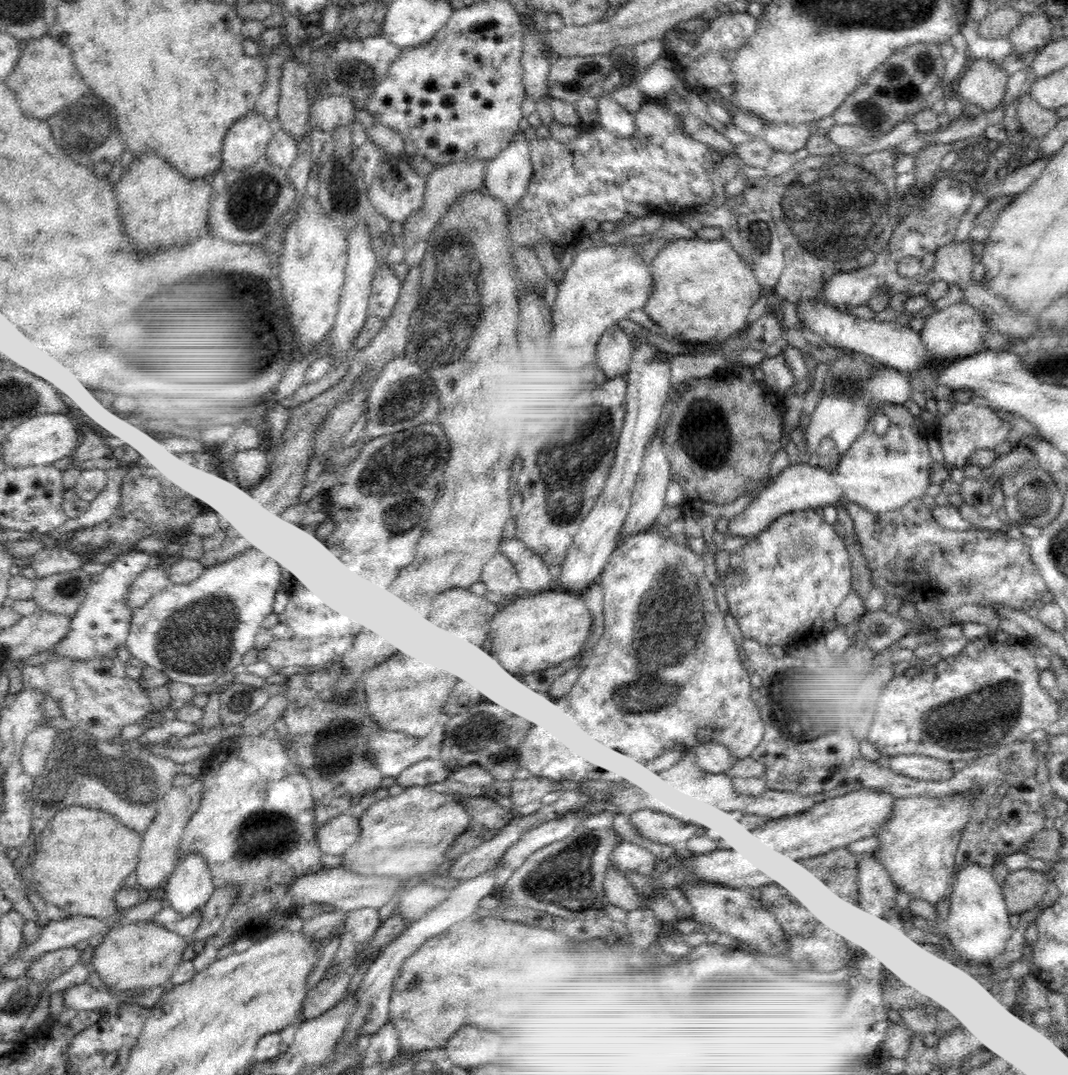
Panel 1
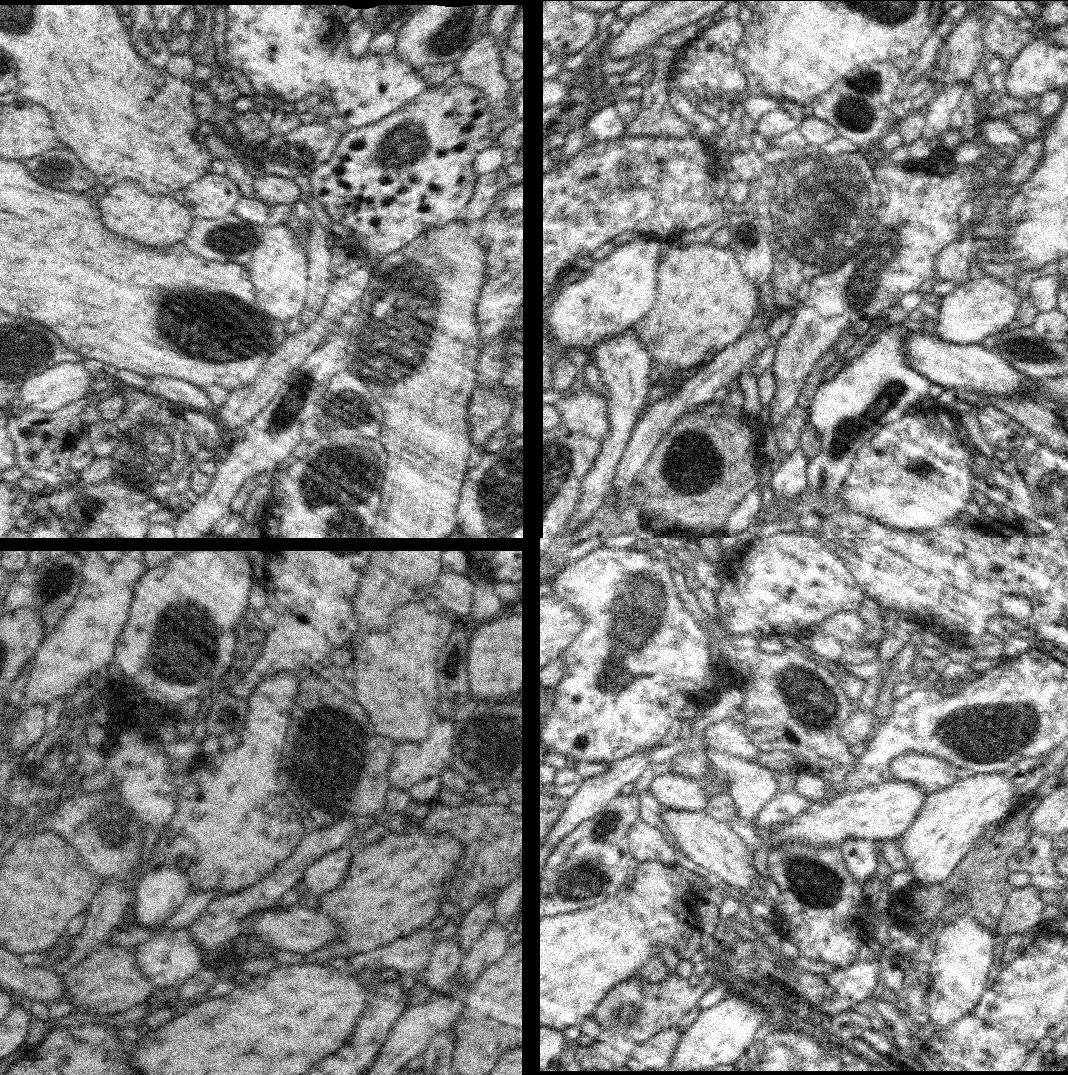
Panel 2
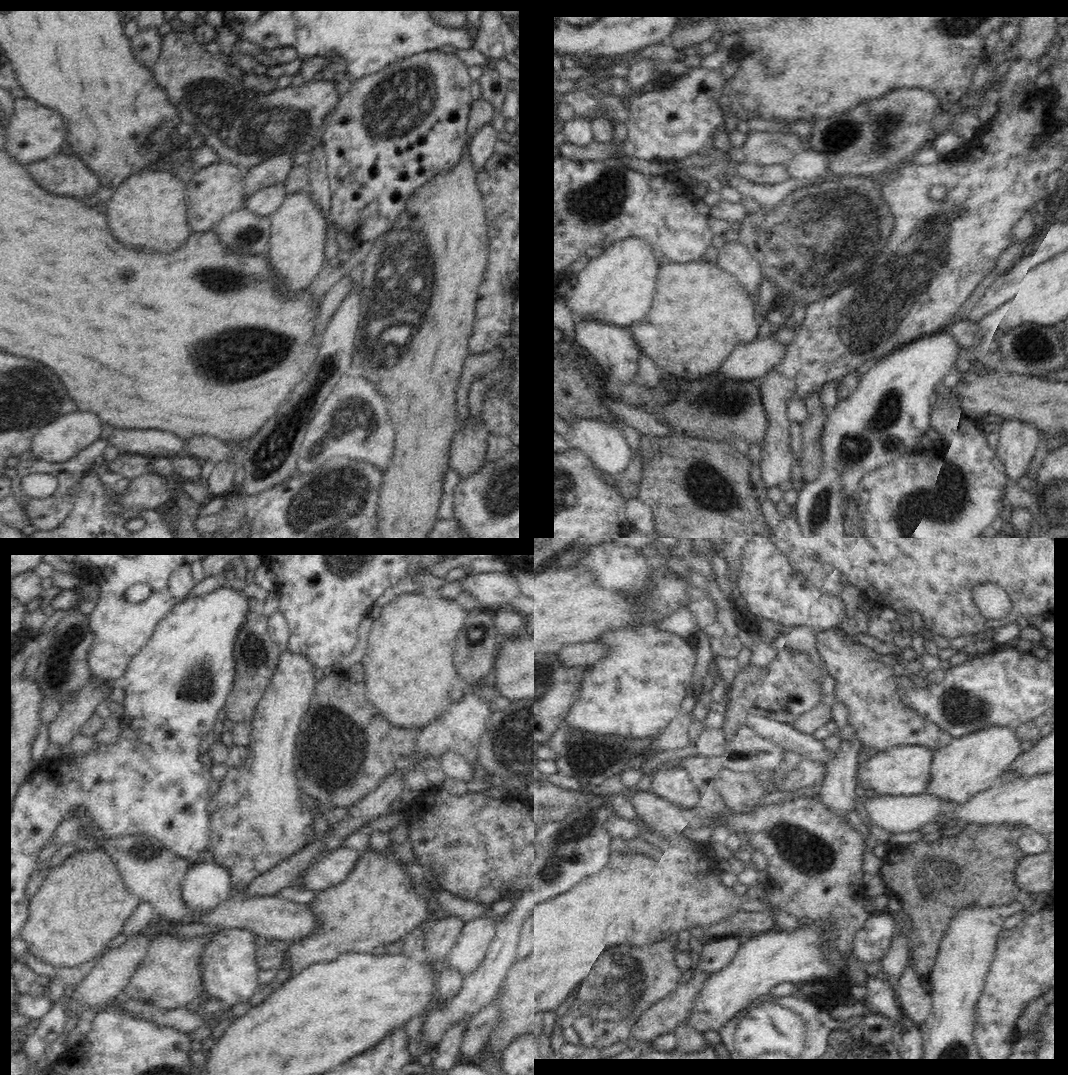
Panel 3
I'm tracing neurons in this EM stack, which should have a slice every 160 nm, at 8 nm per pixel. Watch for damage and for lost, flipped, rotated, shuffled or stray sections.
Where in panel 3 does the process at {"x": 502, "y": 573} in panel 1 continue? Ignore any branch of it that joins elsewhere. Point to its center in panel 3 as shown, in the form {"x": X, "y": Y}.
{"x": 493, "y": 590}

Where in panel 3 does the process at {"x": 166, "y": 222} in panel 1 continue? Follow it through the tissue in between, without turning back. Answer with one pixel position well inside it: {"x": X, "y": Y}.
{"x": 149, "y": 208}

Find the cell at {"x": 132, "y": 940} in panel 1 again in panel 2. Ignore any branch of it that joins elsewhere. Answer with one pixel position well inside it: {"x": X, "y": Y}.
{"x": 106, "y": 983}

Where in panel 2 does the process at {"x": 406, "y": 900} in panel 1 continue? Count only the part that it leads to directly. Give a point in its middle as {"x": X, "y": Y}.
{"x": 446, "y": 960}

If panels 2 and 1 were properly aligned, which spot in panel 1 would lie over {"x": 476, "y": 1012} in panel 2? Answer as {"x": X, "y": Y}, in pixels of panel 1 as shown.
{"x": 429, "y": 971}

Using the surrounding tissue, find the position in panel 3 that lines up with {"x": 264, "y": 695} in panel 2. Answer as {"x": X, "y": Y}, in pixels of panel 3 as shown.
{"x": 275, "y": 705}

